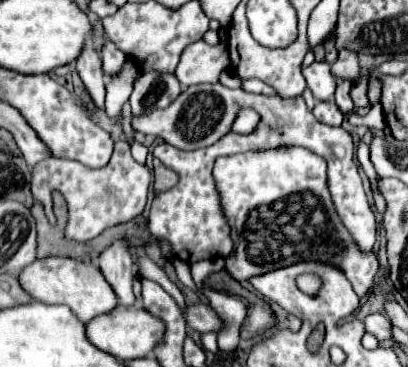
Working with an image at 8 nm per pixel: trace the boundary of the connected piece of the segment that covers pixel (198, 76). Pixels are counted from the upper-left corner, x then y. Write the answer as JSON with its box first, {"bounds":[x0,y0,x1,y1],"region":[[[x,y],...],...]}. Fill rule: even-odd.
{"bounds":[177,40,231,88],"region":[[[199,40],[185,48],[177,68],[177,80],[183,88],[203,82],[217,84],[221,72],[225,72],[229,66],[231,58],[225,42],[221,42],[219,46],[209,46],[207,42]]]}

